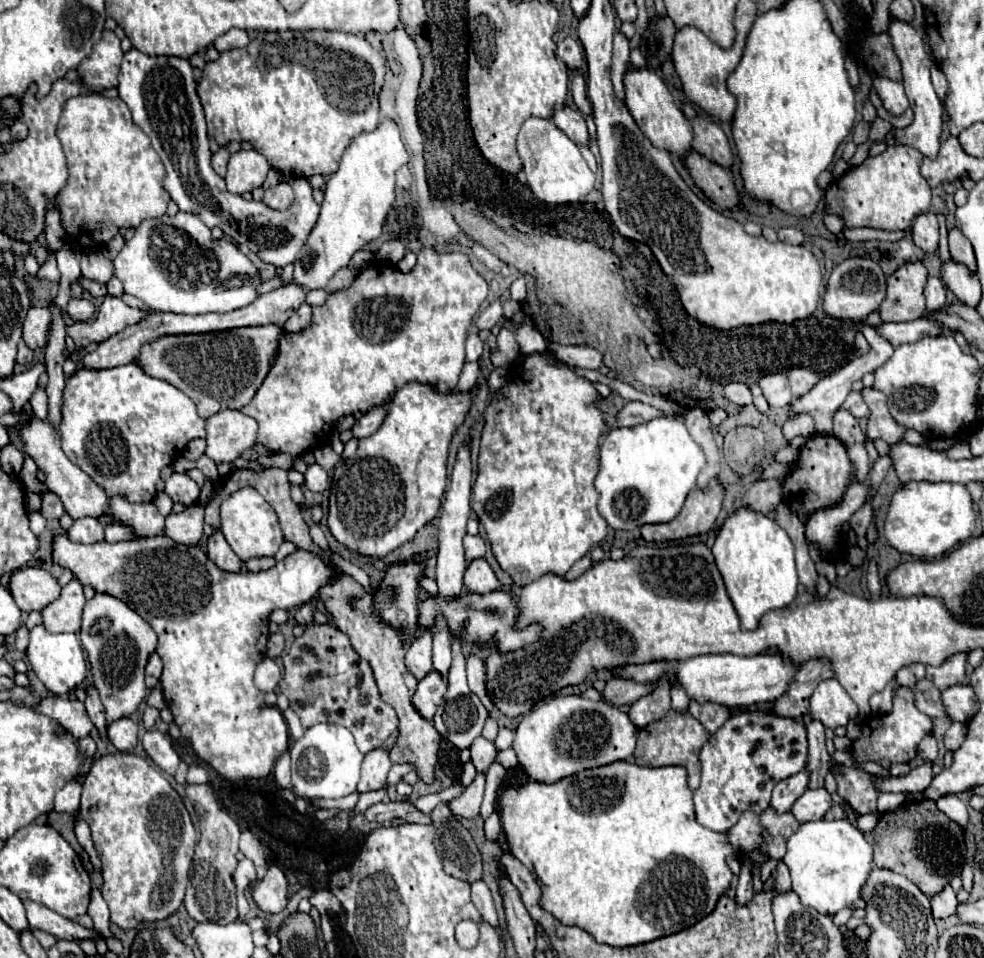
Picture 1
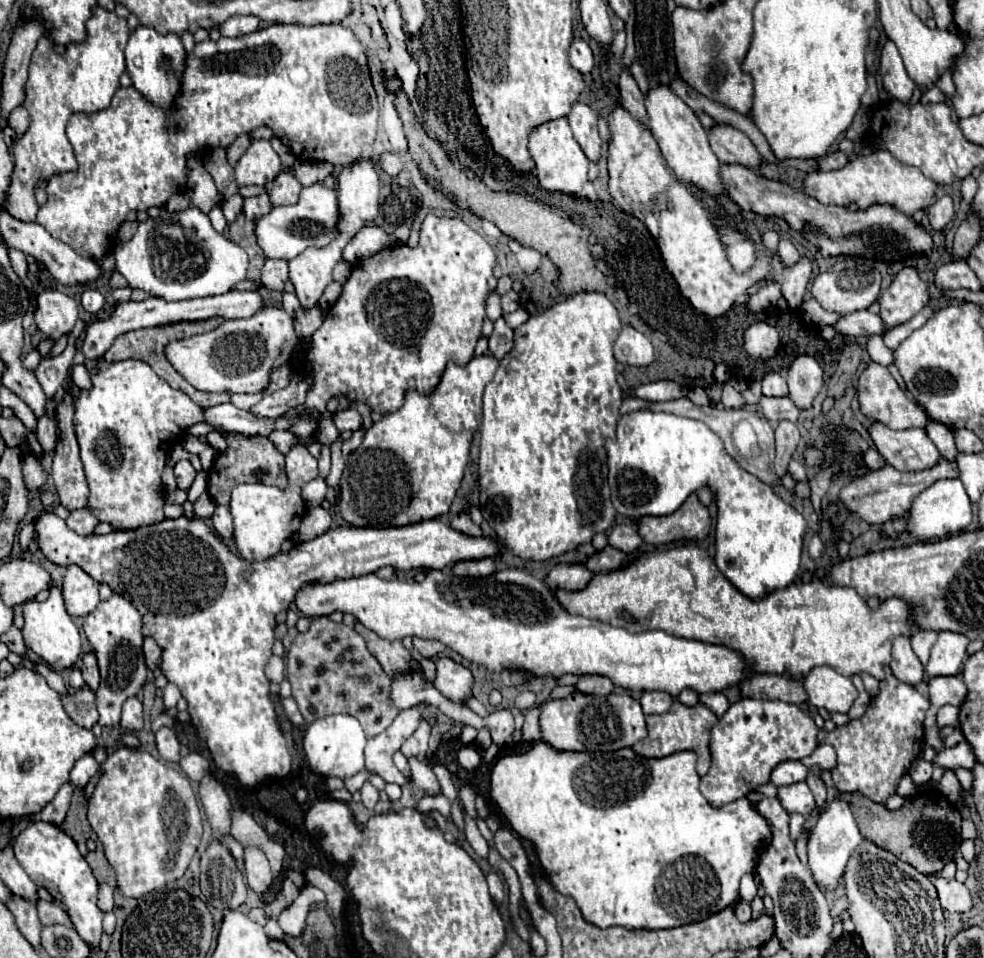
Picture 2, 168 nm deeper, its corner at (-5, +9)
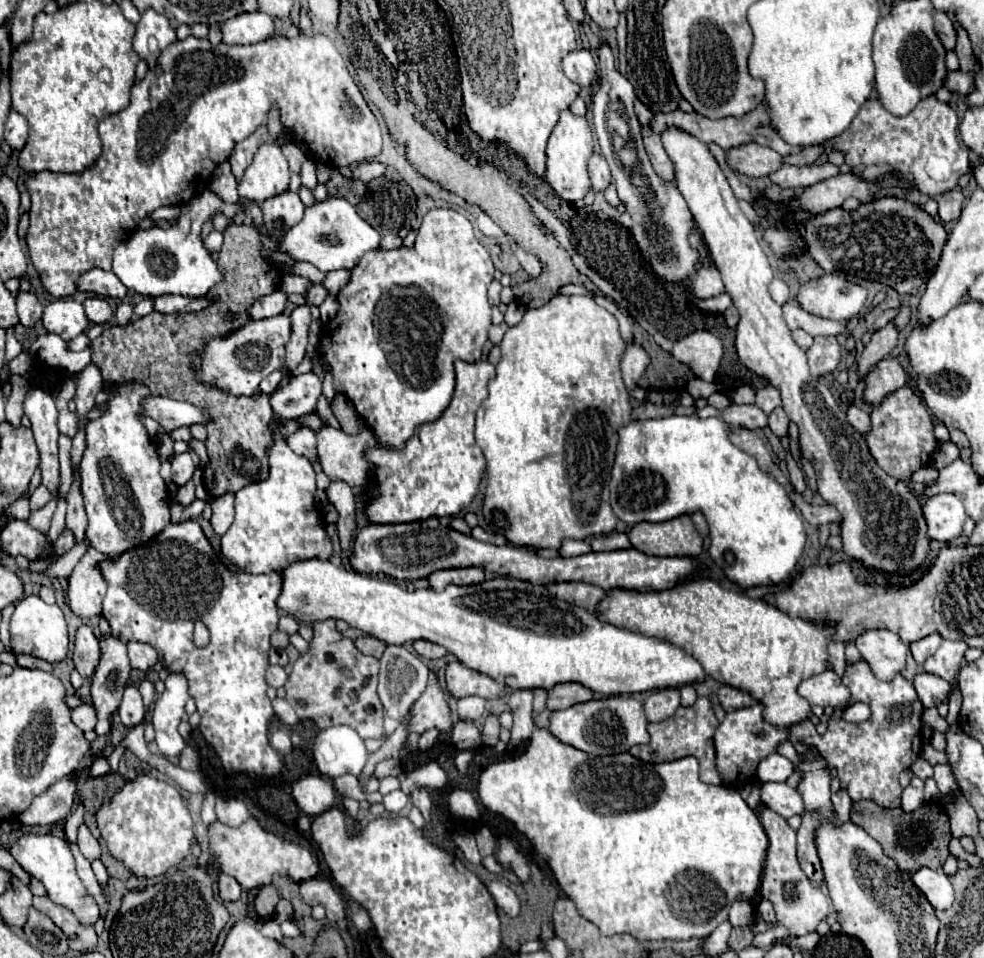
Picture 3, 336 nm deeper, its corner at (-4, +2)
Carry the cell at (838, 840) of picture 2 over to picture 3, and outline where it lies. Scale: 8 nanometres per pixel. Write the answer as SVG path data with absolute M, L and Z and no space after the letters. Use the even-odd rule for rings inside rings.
M837 790L833 794L833 806L835 806L835 824L847 822L849 820L849 810L851 810L851 798L847 794L847 790Z

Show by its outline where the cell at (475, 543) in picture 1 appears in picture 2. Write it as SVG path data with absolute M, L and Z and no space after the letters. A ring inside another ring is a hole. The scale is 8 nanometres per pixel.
M460 513L452 519L452 527L456 531L462 531L464 535L470 535L470 537L482 537L482 531L476 523L472 523L472 519L466 515L466 513Z

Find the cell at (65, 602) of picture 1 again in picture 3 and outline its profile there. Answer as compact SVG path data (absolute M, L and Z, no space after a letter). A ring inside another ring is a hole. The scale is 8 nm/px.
M89 548L69 576L69 606L81 618L97 616L103 610L101 602L107 590L107 582L99 570L103 560L111 560L111 556Z

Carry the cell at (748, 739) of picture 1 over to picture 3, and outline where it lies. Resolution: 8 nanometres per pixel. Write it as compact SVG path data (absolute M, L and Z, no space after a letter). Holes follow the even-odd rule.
M761 704L727 712L725 720L715 732L717 770L723 774L725 782L753 782L757 774L757 762L765 758L765 754L775 752L777 744L783 740L787 740L787 730L769 726L761 716Z

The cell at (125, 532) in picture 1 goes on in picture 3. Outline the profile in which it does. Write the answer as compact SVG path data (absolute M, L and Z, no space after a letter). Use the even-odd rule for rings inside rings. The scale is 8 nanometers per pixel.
M87 540L81 544L75 544L67 554L57 558L55 562L49 562L49 566L43 570L43 574L49 578L69 578L73 572L73 566L83 558L87 548L89 548Z

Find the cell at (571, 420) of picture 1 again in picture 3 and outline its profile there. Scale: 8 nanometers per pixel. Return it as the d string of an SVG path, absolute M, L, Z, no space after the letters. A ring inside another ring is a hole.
M553 296L545 306L527 310L523 320L517 326L511 326L505 332L505 338L501 342L501 362L497 364L497 376L489 382L489 396L483 400L483 404L477 410L477 424L475 424L475 440L477 446L483 450L487 458L487 490L483 500L483 516L487 526L495 534L503 534L509 538L515 546L539 546L539 548L559 548L563 538L575 538L583 540L585 536L603 536L611 534L617 524L617 516L611 510L609 504L609 474L615 458L615 446L617 446L617 428L631 422L631 404L629 394L625 390L619 360L625 352L625 342L619 334L619 322L617 318L601 308L593 298L589 296Z

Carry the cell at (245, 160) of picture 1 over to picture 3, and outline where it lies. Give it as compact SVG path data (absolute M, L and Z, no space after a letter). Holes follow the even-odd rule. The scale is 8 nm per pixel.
M269 142L257 150L251 166L245 170L239 182L239 196L261 204L271 196L287 192L289 182L291 170L287 158L275 142Z

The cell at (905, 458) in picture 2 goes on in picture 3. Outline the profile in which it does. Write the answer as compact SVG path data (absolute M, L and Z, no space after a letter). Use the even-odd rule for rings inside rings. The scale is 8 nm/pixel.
M851 404L847 408L847 422L859 432L859 434L865 434L869 430L869 414L861 408L857 408L855 404Z

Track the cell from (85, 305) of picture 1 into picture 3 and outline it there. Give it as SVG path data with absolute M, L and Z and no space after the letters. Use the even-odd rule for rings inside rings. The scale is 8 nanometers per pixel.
M87 298L83 302L83 306L85 306L85 312L87 312L87 318L93 324L105 324L113 316L109 302L103 300L103 298Z

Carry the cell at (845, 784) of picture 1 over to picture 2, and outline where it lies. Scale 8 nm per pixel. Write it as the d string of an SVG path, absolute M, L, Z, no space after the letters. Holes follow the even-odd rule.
M886 667L886 679L880 681L880 693L870 701L866 713L852 719L836 731L820 731L820 743L830 743L838 753L838 765L832 771L832 779L838 791L860 793L874 803L884 803L896 793L896 783L908 773L910 763L924 749L924 717L930 709L930 701L922 697L914 687L898 681L890 667Z

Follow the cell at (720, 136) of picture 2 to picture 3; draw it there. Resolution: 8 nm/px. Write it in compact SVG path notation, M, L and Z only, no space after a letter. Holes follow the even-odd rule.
M751 142L751 144L729 150L727 162L733 170L737 170L745 176L761 178L761 176L769 176L771 172L779 170L783 166L783 156L771 148Z

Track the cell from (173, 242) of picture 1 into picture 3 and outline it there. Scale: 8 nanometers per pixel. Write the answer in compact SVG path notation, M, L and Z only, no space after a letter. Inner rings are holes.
M203 190L185 206L181 206L181 216L175 226L135 230L125 242L121 242L121 246L117 246L113 254L113 272L135 294L151 298L163 294L201 298L221 280L221 270L217 270L217 262L203 246L201 224L219 212L231 219L241 211L241 206L225 204L215 192Z

